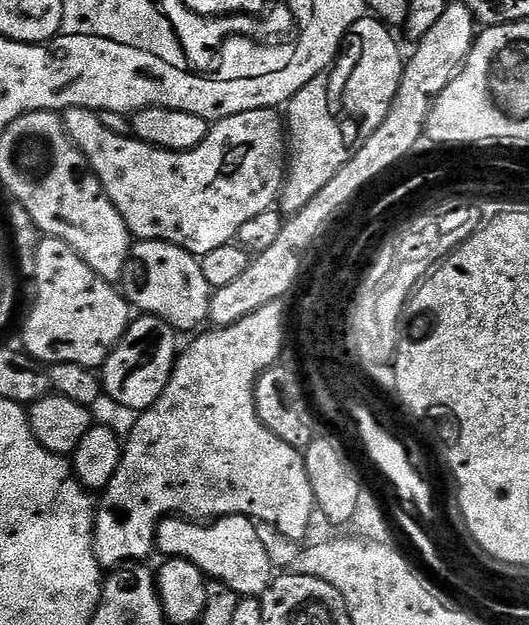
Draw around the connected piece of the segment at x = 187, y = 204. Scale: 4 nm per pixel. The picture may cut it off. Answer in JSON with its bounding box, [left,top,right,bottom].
[64,107,288,257]

